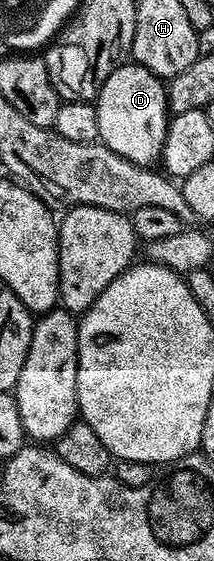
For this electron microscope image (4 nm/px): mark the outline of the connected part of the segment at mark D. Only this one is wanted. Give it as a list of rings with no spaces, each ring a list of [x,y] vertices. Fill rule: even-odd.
[[[126,61],[109,74],[95,106],[99,117],[97,138],[107,149],[140,167],[153,167],[160,160],[171,118],[167,87],[161,76],[138,63]]]

